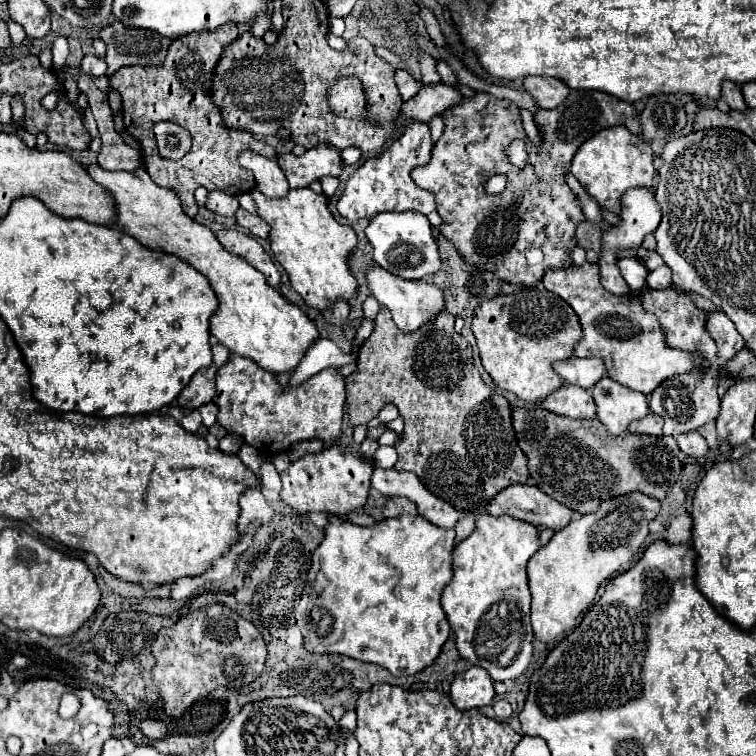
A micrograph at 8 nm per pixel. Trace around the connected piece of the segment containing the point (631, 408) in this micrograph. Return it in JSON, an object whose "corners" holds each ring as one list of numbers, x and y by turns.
{"corners":[[602,377,592,387,592,397,596,403,596,419,610,435,620,435,628,429,630,421,642,419,650,411,646,395,634,393,610,377]]}

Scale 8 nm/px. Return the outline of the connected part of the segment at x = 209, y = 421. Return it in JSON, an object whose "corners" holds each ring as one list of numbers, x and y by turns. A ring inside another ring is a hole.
{"corners":[[206,403,202,405,200,409,200,415,202,415,202,425,204,427,212,427,216,423,216,415,218,415,218,407,214,403]]}

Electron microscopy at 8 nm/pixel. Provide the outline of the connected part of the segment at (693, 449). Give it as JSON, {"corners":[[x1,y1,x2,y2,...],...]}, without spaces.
{"corners":[[692,431,692,433,684,433,684,435,678,435,678,447,690,455,690,457,704,457,708,453,708,445,704,441,704,437,698,433,698,431]]}

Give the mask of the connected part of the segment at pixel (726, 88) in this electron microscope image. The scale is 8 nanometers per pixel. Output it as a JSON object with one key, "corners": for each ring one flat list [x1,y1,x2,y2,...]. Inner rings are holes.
{"corners":[[724,81,722,83,722,99,730,105,730,109,734,111,742,111,746,109,746,103,744,103,744,97,742,97,742,89,738,83,732,83,732,81]]}

